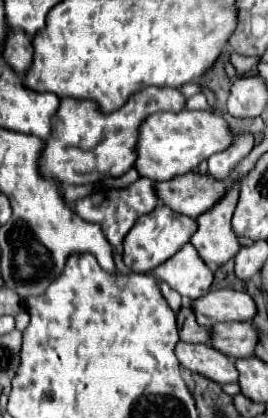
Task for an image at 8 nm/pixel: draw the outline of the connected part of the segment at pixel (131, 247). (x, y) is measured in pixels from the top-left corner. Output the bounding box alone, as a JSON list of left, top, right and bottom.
[123,206,195,272]

